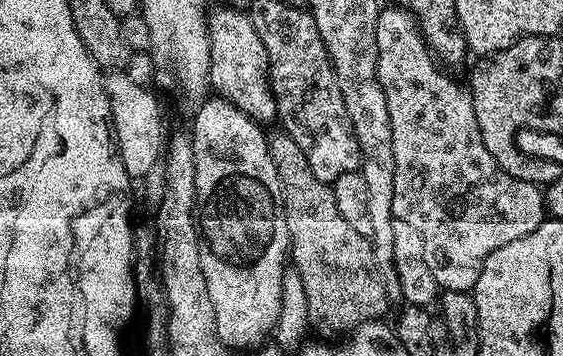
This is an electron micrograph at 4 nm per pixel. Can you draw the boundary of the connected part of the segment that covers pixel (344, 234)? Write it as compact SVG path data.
M284 132L277 133L271 133L266 139L268 156L272 156L276 176L280 176L292 266L300 280L304 280L310 321L326 334L349 335L362 323L381 319L382 313L392 306L376 268L373 244L371 239L360 236L356 228L344 224L344 216L340 216L340 208L336 208L333 185L316 180L300 144Z

